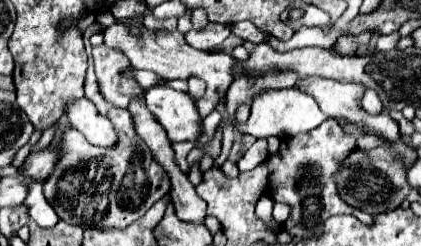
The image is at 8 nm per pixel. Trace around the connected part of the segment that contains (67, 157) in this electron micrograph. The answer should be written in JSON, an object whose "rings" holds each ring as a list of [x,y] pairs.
{"rings":[[[97,24],[87,28],[83,37],[85,50],[88,55],[87,77],[85,77],[85,97],[95,104],[113,125],[119,135],[119,141],[115,147],[93,147],[85,139],[79,139],[79,133],[73,129],[65,129],[57,149],[59,149],[59,161],[53,169],[53,173],[43,181],[43,193],[49,205],[55,209],[61,221],[79,225],[83,229],[125,229],[135,219],[143,217],[147,209],[157,203],[161,197],[169,193],[169,181],[163,169],[153,161],[151,151],[143,141],[139,141],[131,115],[125,109],[117,109],[113,105],[107,105],[100,93],[95,81],[95,69],[92,57],[91,34],[103,31]]]}

